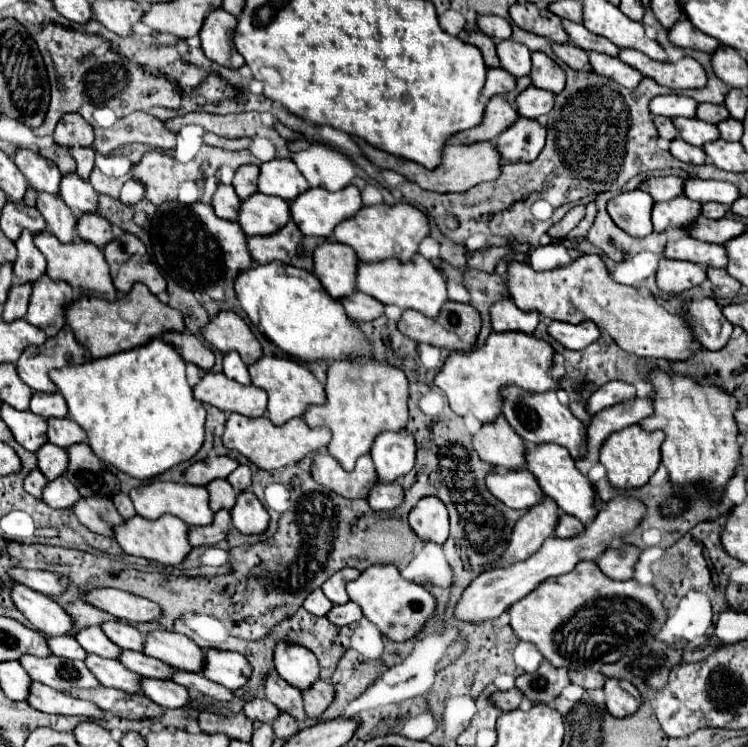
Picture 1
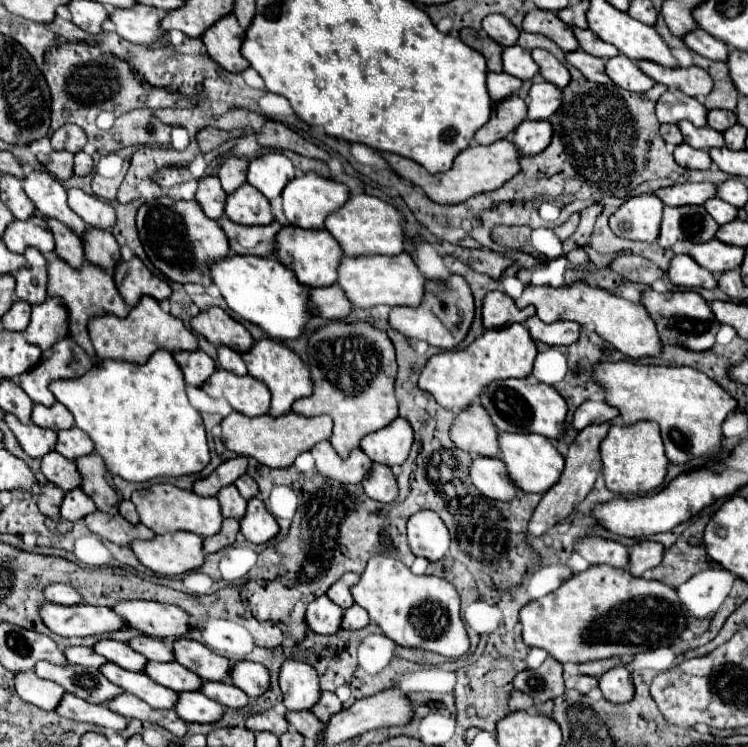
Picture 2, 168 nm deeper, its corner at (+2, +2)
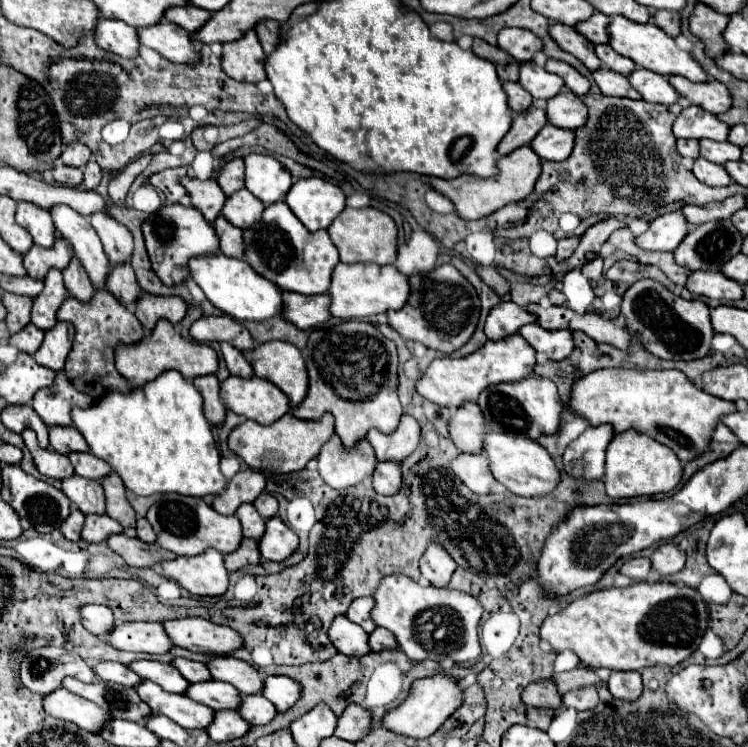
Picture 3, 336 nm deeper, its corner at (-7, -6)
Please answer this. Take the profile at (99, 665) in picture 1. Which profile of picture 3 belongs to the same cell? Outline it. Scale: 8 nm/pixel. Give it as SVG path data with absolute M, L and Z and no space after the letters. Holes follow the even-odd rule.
M142 681L134 689L144 699L144 703L150 705L150 709L154 713L166 715L168 719L176 721L180 727L204 729L214 717L214 711L208 709L206 705L200 705L196 701L188 701L188 697L184 697L184 695L168 693L152 681Z

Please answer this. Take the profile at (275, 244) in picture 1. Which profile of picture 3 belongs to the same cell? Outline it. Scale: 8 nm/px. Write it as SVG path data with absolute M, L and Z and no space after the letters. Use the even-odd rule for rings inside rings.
M218 217L214 221L214 229L216 229L218 237L220 237L220 253L224 253L228 257L242 259L244 257L242 231L238 227L234 227L230 221L226 221L226 217Z

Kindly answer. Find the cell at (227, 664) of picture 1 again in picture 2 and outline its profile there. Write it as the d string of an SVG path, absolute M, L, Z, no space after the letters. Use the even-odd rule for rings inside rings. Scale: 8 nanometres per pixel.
M239 661L231 669L231 683L243 689L251 699L257 699L271 687L271 673L261 663Z

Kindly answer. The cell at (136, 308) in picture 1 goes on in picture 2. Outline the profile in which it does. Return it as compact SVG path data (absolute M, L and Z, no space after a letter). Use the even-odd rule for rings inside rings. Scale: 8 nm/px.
M143 297L139 305L125 317L119 319L115 315L95 317L89 321L89 335L93 347L97 351L97 359L113 359L113 361L129 361L129 363L147 363L149 357L157 349L165 351L197 351L199 343L193 331L189 331L181 319L163 313L159 303L151 297Z

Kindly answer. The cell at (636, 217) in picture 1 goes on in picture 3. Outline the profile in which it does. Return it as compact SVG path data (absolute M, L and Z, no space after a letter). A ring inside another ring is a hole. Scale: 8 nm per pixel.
M670 211L650 221L648 231L636 235L636 245L646 251L674 251L688 233L688 221L680 211Z

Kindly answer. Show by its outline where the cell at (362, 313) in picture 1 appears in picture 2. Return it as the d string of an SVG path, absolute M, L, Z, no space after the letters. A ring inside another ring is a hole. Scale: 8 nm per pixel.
M339 285L311 289L311 301L307 303L313 315L321 315L325 319L343 319L351 311L351 305Z

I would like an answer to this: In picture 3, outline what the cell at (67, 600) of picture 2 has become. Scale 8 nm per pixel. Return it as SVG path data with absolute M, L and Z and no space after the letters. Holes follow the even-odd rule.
M82 605L80 619L82 619L82 625L94 635L106 635L108 629L112 629L114 625L112 611L104 605Z

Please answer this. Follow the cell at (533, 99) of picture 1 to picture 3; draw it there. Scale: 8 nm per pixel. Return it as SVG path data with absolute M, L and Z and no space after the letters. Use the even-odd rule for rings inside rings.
M562 89L556 97L548 99L546 105L548 123L562 129L576 129L586 121L586 105L572 91Z

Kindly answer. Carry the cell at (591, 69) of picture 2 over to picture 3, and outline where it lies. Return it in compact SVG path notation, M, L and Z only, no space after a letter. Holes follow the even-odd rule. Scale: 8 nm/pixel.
M596 69L592 71L592 77L596 81L596 85L600 87L600 91L604 95L612 95L612 97L630 97L630 99L640 99L640 93L634 91L628 83L628 79L620 73L612 73L610 69Z

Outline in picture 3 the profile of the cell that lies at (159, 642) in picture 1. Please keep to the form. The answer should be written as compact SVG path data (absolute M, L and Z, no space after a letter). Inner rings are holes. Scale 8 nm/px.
M212 657L206 663L212 679L226 681L234 685L242 695L252 695L260 691L260 685L264 683L260 671L246 661L240 661L236 657Z

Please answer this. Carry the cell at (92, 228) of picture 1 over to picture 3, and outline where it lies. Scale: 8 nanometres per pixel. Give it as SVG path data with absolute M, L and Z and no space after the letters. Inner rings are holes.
M122 263L122 265L114 265L108 273L106 279L106 289L118 297L118 301L126 307L132 307L130 303L134 303L134 299L140 295L140 291L136 291L136 275L130 263Z

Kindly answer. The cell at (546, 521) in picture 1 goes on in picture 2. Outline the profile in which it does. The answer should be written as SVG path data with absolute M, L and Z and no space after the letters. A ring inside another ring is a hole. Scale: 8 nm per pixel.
M603 423L603 425L591 425L591 427L585 427L577 437L575 441L571 443L569 447L569 453L565 457L565 469L559 477L559 483L555 487L551 487L541 503L537 505L531 521L529 521L529 531L531 535L543 535L547 529L551 529L555 523L559 523L561 519L565 519L573 507L583 501L587 497L587 493L593 489L593 483L601 471L601 457L599 457L599 443L603 441L603 437L607 435L607 429L609 429L609 423Z

